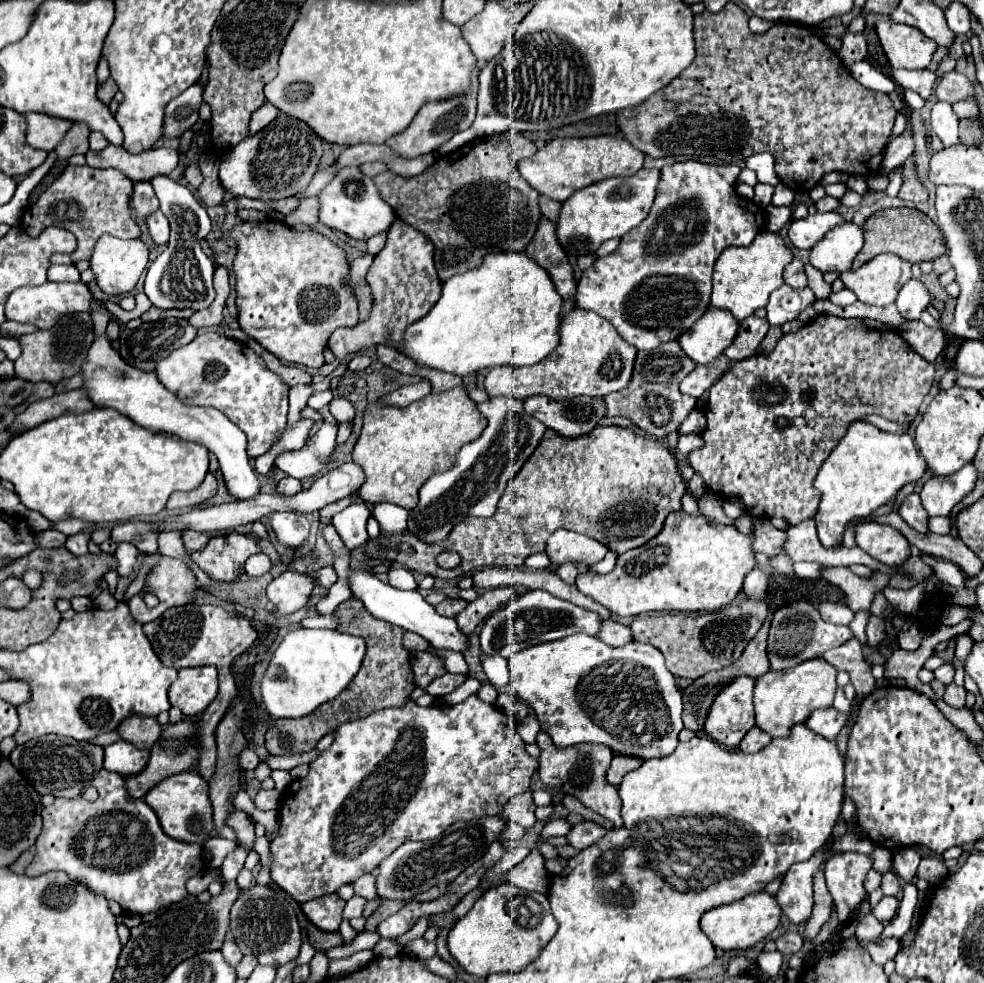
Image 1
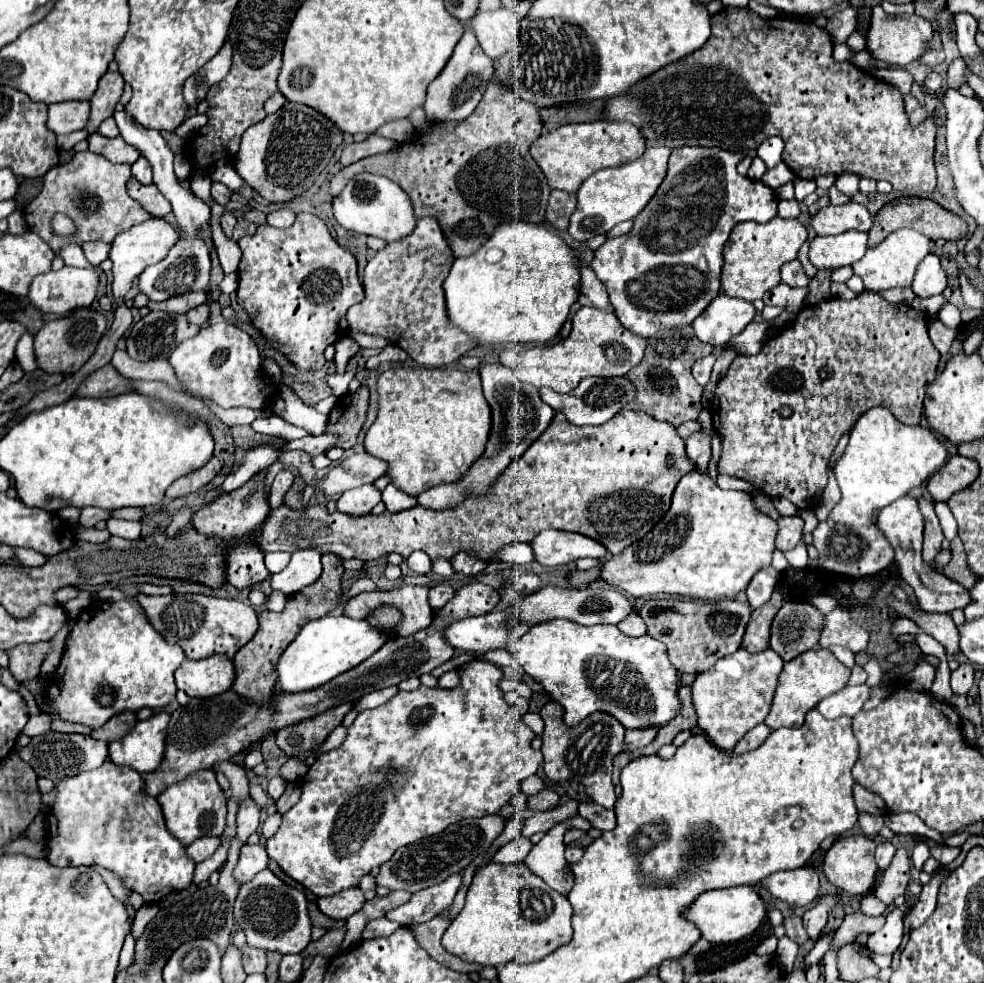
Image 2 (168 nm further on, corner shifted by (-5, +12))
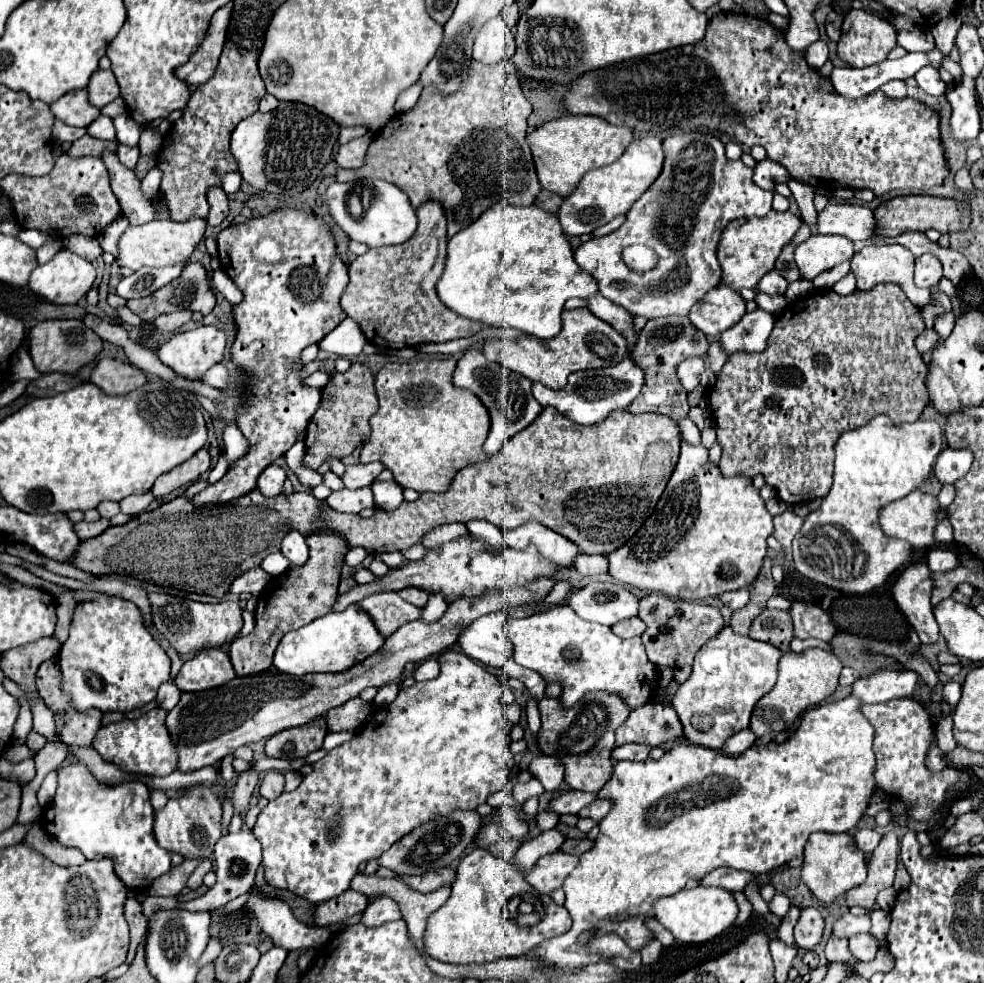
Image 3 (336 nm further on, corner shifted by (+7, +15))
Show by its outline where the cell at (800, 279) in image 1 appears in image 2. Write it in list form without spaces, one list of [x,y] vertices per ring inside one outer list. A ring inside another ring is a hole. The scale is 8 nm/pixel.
[[[793,260],[793,262],[787,262],[781,266],[781,282],[789,284],[789,286],[807,286],[809,276],[803,272],[801,262]]]

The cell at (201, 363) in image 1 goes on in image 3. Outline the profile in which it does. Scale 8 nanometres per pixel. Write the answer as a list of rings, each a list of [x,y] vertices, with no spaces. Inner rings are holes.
[[[197,325],[175,333],[159,347],[159,359],[183,377],[199,379],[223,359],[227,337],[213,325]]]

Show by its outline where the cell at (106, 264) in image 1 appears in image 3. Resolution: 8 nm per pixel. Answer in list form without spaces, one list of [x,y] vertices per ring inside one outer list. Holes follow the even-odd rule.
[[[191,217],[187,221],[171,221],[171,219],[155,219],[139,227],[129,227],[119,241],[119,257],[117,263],[121,267],[129,267],[133,271],[141,267],[167,267],[167,265],[183,265],[189,261],[197,243],[205,235],[207,221],[201,217]]]

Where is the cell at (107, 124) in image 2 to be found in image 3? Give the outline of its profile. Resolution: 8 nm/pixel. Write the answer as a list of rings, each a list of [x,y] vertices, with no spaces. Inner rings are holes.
[[[99,115],[89,127],[87,127],[87,133],[97,137],[97,139],[105,139],[105,141],[117,141],[115,137],[115,127],[113,127],[113,119],[111,117],[105,117],[105,115]]]

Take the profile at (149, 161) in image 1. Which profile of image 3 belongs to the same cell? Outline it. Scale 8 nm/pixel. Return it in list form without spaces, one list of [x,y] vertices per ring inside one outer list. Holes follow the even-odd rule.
[[[83,135],[81,139],[77,139],[71,149],[67,151],[67,155],[71,157],[83,157],[83,155],[93,155],[93,157],[101,157],[103,149],[117,149],[117,143],[109,143],[109,141],[101,141],[101,139],[95,139],[91,135]]]

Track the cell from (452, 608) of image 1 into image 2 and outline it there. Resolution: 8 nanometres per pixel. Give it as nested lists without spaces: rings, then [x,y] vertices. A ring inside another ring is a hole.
[[[441,582],[429,590],[429,604],[433,610],[441,610],[453,596],[455,596],[455,588]]]

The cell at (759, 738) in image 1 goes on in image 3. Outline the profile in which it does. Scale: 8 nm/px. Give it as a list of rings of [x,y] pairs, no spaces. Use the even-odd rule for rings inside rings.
[[[751,729],[737,731],[737,735],[733,735],[733,737],[729,737],[729,739],[725,741],[725,745],[723,745],[721,751],[727,753],[727,755],[739,755],[739,753],[743,753],[745,749],[749,749],[755,739],[757,739],[757,737],[753,735]]]

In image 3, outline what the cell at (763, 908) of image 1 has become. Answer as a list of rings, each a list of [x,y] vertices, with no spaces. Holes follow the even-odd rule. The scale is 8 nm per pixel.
[[[693,887],[683,889],[671,897],[657,899],[653,903],[653,917],[659,921],[665,929],[673,933],[673,937],[681,943],[705,943],[719,933],[723,933],[727,927],[733,925],[735,917],[739,913],[739,907],[733,899],[733,895],[725,889],[717,887]]]

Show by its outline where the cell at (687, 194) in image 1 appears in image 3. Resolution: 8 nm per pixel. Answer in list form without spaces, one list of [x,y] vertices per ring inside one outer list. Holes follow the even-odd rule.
[[[675,133],[663,141],[665,151],[665,165],[657,181],[639,197],[639,201],[629,209],[625,223],[605,235],[593,237],[587,243],[581,243],[575,251],[577,265],[587,271],[589,275],[597,277],[601,285],[601,295],[611,299],[617,305],[623,305],[633,315],[645,315],[647,319],[655,317],[669,317],[669,315],[687,315],[689,309],[713,287],[721,283],[721,265],[717,261],[717,245],[723,229],[729,221],[739,217],[765,217],[771,211],[773,193],[759,189],[751,177],[753,169],[743,165],[741,161],[731,161],[725,157],[725,143],[707,133]],[[641,243],[653,247],[659,255],[659,265],[653,271],[639,273],[629,269],[623,259],[621,251],[627,245]]]

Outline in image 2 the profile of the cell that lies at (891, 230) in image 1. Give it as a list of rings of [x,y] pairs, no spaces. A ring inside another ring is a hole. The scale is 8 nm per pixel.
[[[895,198],[889,204],[885,204],[877,212],[877,216],[873,218],[873,226],[869,230],[869,246],[879,244],[889,232],[895,232],[899,228],[917,230],[917,232],[925,234],[929,240],[939,240],[939,238],[943,238],[943,240],[959,240],[959,238],[965,236],[967,224],[959,216],[947,212],[945,208],[941,208],[933,200],[925,200],[925,198]]]

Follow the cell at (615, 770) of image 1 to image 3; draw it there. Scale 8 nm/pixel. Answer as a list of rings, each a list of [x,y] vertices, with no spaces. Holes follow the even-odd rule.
[[[647,703],[629,713],[617,729],[617,745],[645,743],[649,747],[671,749],[685,741],[683,725],[671,705]]]

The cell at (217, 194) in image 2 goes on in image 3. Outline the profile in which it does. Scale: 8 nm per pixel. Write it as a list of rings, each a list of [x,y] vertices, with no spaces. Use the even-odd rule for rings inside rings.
[[[221,187],[209,189],[207,197],[209,197],[209,205],[211,205],[207,223],[215,227],[215,225],[219,225],[219,223],[227,217],[227,213],[229,213],[229,199],[227,199],[227,193],[225,193]]]

